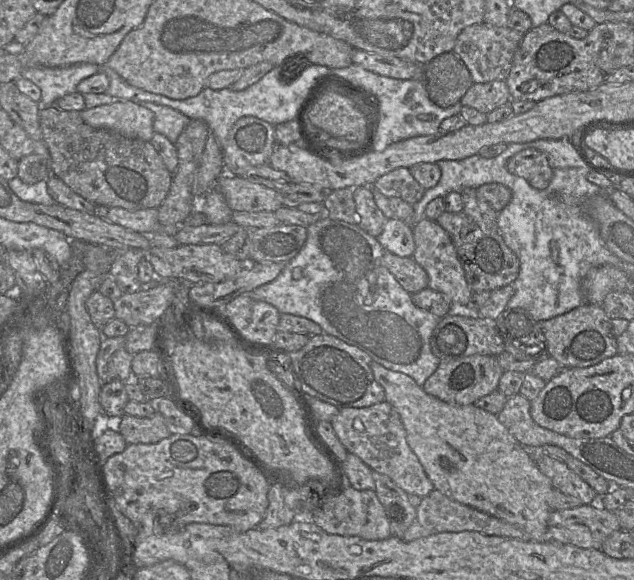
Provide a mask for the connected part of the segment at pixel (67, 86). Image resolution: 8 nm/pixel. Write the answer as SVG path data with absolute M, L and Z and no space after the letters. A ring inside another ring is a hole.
M81 63L65 67L34 67L24 70L22 77L32 81L41 90L40 109L53 106L54 102L77 92L78 84L100 71L96 64Z

